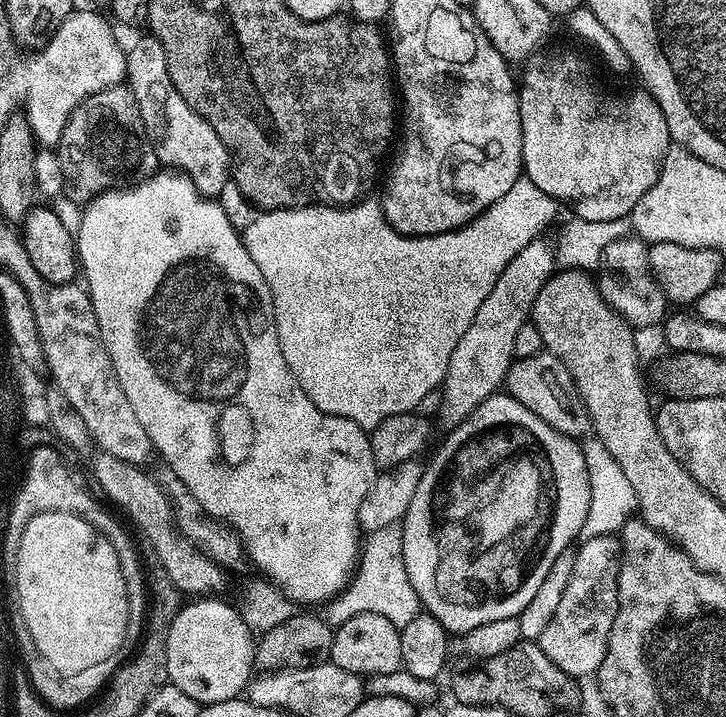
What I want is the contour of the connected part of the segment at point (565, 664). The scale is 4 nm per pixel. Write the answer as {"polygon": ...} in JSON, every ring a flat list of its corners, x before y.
{"polygon":[[597,534,594,538,583,541,575,549,574,574,570,574,570,582,566,582,566,590,562,590,562,599,554,618,550,618,550,626,542,630,539,646,547,658,554,662,568,676,581,678,591,677,602,666,602,658,608,649,610,630,614,626,614,618,618,614,618,574,620,573,620,541,615,535]]}

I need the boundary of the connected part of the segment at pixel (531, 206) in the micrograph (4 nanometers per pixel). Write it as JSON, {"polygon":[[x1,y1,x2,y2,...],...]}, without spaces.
{"polygon":[[527,178,514,182,514,186,510,186,509,192,502,194,502,198,494,202,494,206,478,214,468,224,455,228,453,232,443,232,437,236,403,236,402,233,395,232,384,217,383,207,377,201,375,204,372,198,363,199,351,206,279,208,270,212,257,210,244,199,238,186,229,182,222,186,218,202,226,218,230,218,230,222,239,231,250,258,254,258,254,266,262,270,266,286,270,286,278,326,278,342,282,346,282,358,286,358,286,366,290,366,290,374,298,378,298,386,306,390,306,398,310,398,310,402,314,402,318,410,334,414,338,418,346,418,365,430,377,428,384,420,396,414,415,413,422,398,426,398,426,394,437,391,443,385,446,370,450,366,450,356,454,354,458,342,462,342,462,334,470,330,470,322,474,322,474,316,481,309,482,302,486,302,486,294,494,290,494,282,498,282,502,270,510,266,510,258,514,258,514,254,518,254,522,246,530,246,530,242,545,235,544,231,551,226,552,219,556,216,556,208,558,209,558,201,550,198,550,194,542,194,542,190,538,190,538,186,534,186,534,182]]}

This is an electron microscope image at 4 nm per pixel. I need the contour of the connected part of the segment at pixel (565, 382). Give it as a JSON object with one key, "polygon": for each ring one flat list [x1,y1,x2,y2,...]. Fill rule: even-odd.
{"polygon":[[546,350,530,358,513,359,508,371,506,392,518,402,522,402,526,410,538,414,542,424,554,426,554,430,573,438,589,435,592,419,588,417,588,411,574,386,572,375,558,358,554,358]]}

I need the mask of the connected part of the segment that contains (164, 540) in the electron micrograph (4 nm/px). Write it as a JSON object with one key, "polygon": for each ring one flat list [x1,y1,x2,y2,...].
{"polygon":[[95,451,92,458,92,472,96,478,97,484,101,490,118,506,125,510,137,528,146,538,149,546,152,548,159,564,162,566,161,571,169,581,179,591,188,596,216,596,220,594,228,580,227,571,221,565,212,561,207,554,201,552,200,547,192,543,186,535,181,534,181,530,174,522,174,514,167,495,164,493,160,484,144,472,139,465,124,462,112,454,106,454,102,451]]}

